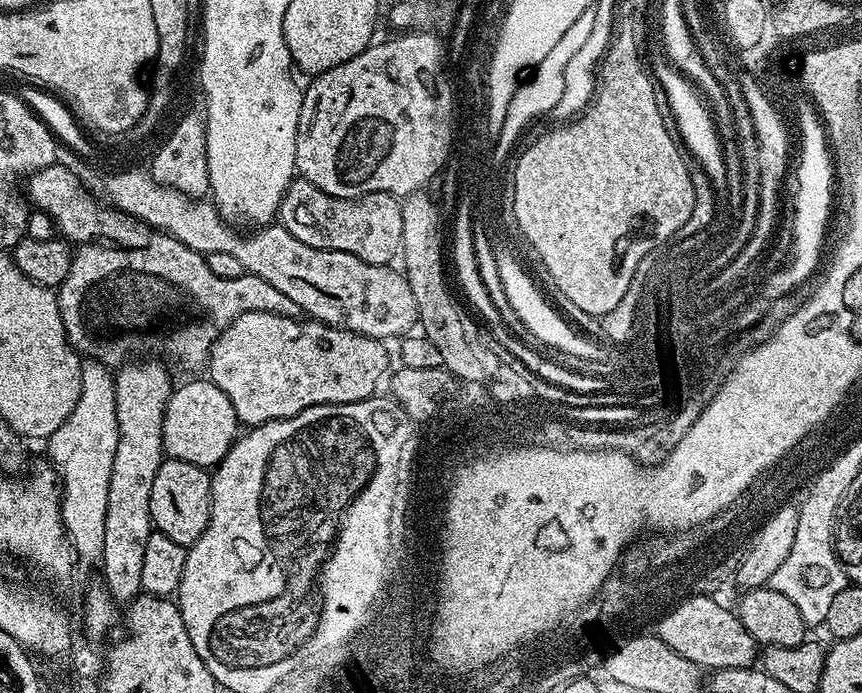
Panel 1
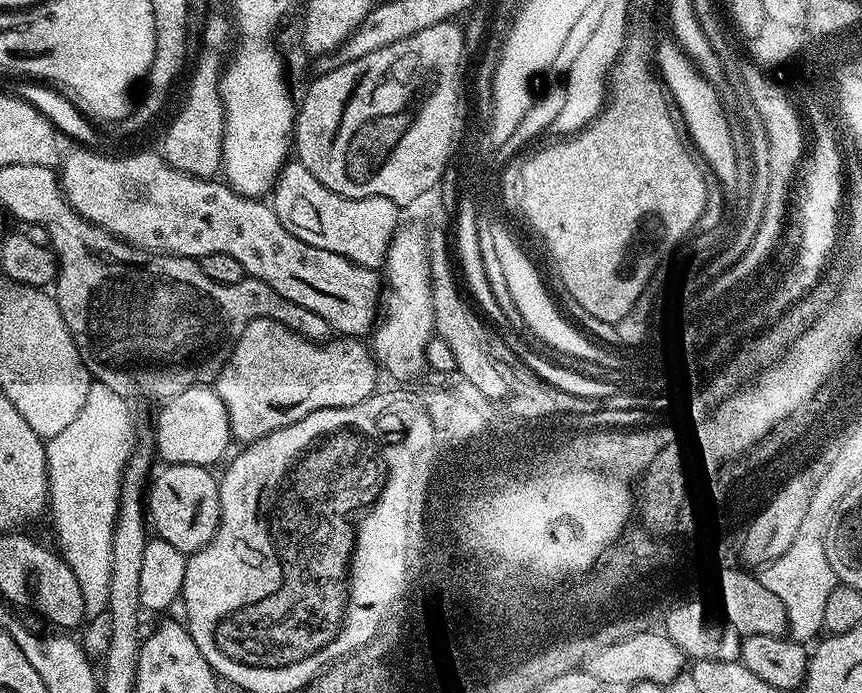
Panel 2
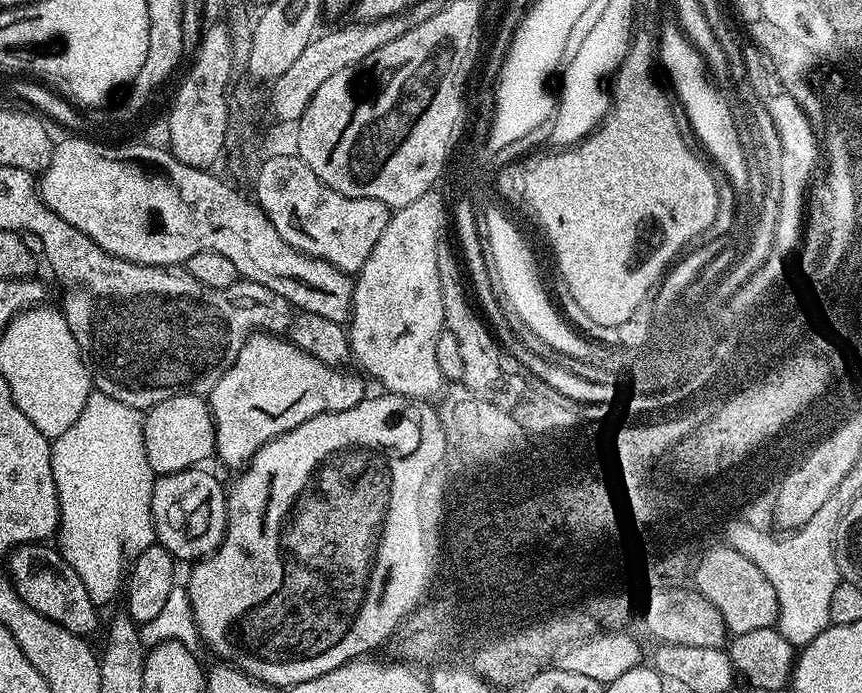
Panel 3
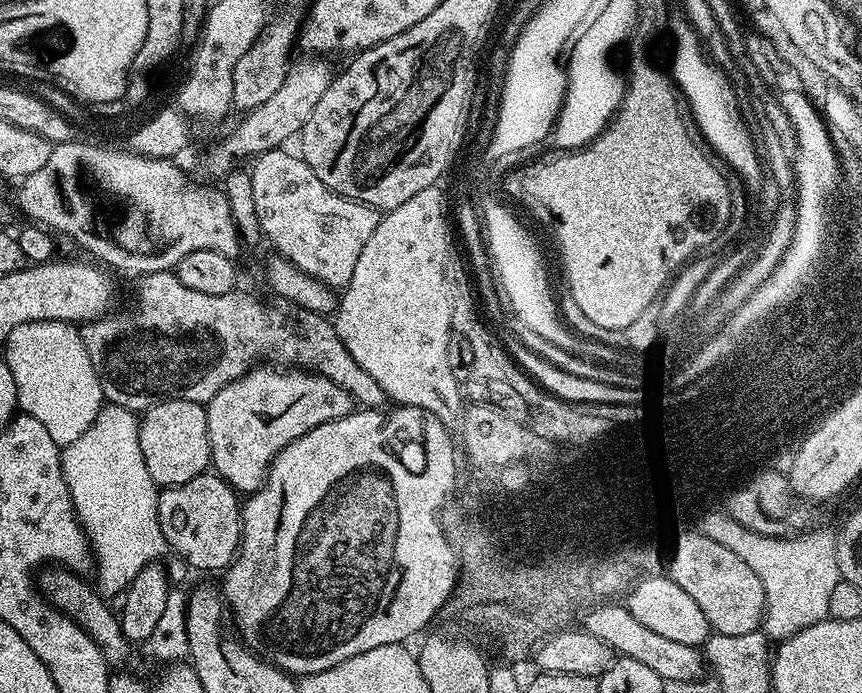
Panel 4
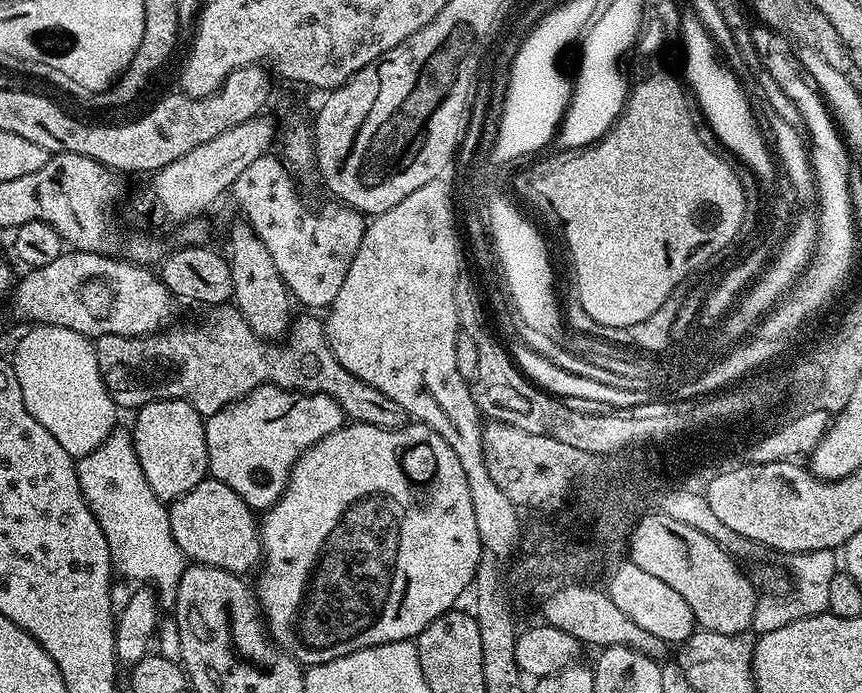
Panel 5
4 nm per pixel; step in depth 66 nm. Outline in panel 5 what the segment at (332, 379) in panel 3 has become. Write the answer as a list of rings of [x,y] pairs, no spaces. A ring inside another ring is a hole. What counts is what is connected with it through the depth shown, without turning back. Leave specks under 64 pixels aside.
[[[263,384],[241,400],[227,404],[204,422],[211,479],[226,482],[253,510],[267,510],[280,501],[296,459],[326,434],[344,427],[346,417],[334,398],[317,392],[292,392]]]

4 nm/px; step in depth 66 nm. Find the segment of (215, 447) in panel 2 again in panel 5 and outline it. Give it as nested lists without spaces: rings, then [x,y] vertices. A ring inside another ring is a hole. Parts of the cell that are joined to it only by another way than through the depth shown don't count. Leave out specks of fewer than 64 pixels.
[[[184,400],[150,402],[139,408],[135,416],[130,435],[138,454],[138,462],[142,462],[142,474],[146,474],[146,482],[150,482],[150,490],[154,490],[154,494],[158,494],[158,498],[165,502],[177,500],[182,494],[194,490],[194,486],[198,486],[198,482],[209,475],[205,417],[200,416],[198,410],[194,410],[194,406]]]

